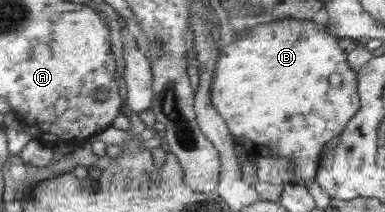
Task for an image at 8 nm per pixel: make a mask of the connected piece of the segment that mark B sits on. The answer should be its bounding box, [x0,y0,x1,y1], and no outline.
[213,21,361,183]

